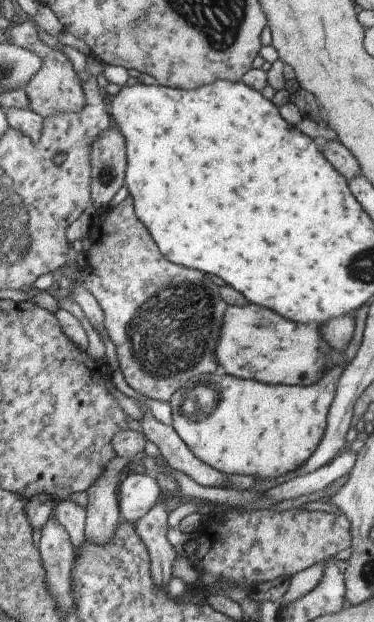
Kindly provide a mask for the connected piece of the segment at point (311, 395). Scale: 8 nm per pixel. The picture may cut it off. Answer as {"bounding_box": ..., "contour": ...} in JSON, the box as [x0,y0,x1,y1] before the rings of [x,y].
{"bounding_box":[168,372,338,479],"contour":[[[213,372],[210,375],[202,375],[194,382],[188,381],[177,388],[171,395],[168,402],[172,414],[171,427],[175,434],[187,445],[191,454],[198,458],[201,462],[212,466],[215,470],[224,473],[225,475],[247,475],[250,477],[258,477],[259,479],[279,478],[285,474],[291,473],[298,469],[313,453],[316,446],[319,444],[326,427],[326,416],[328,408],[334,397],[334,392],[337,386],[338,377],[325,376],[314,385],[308,387],[298,387],[295,385],[268,385],[251,380],[242,379],[233,375],[228,375],[225,372]]]}

